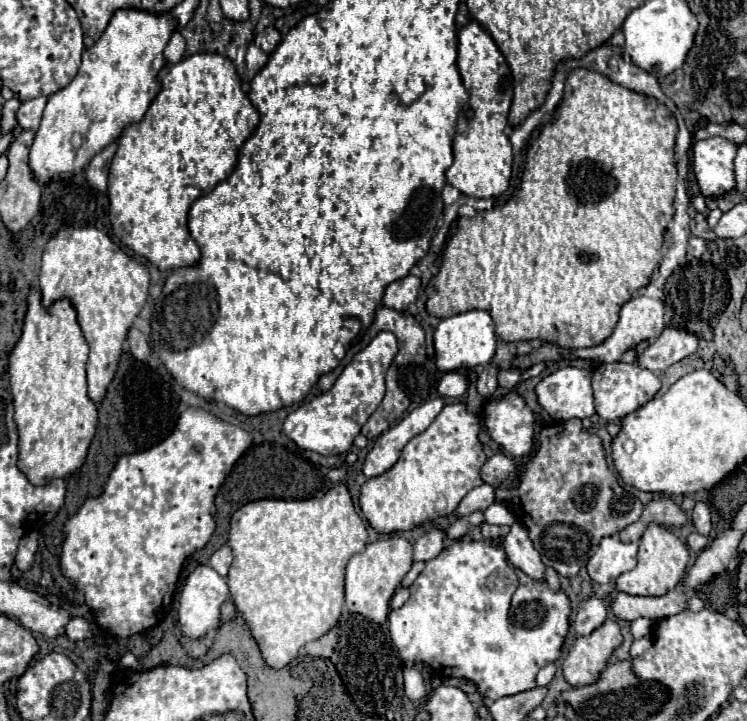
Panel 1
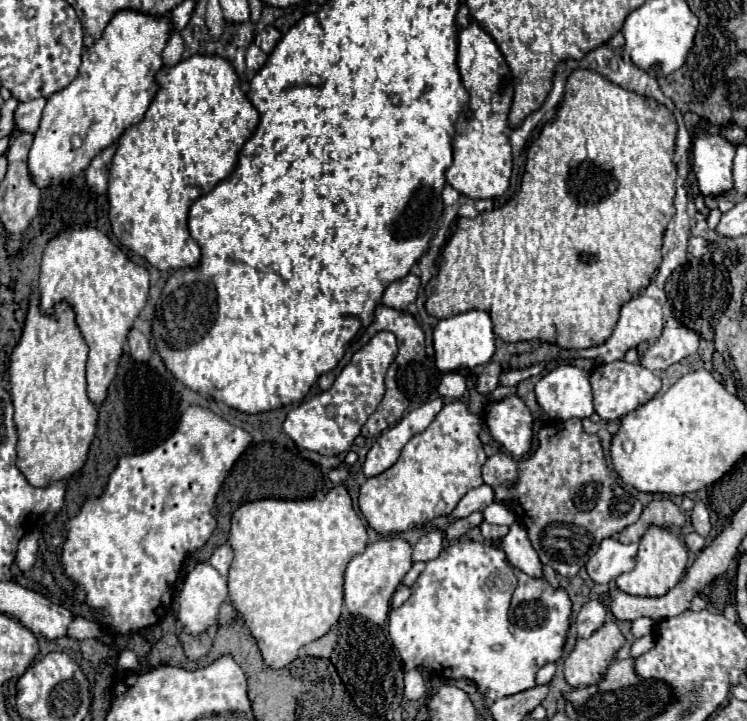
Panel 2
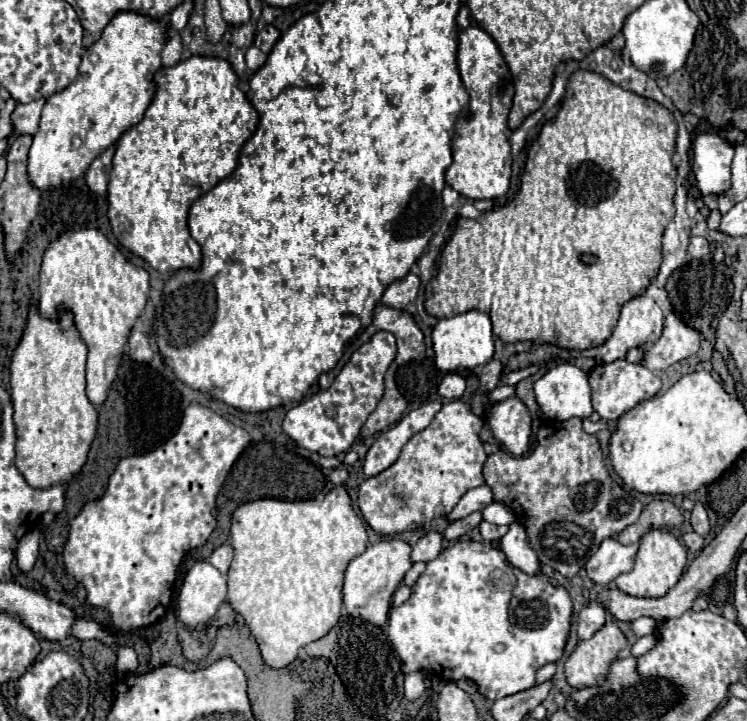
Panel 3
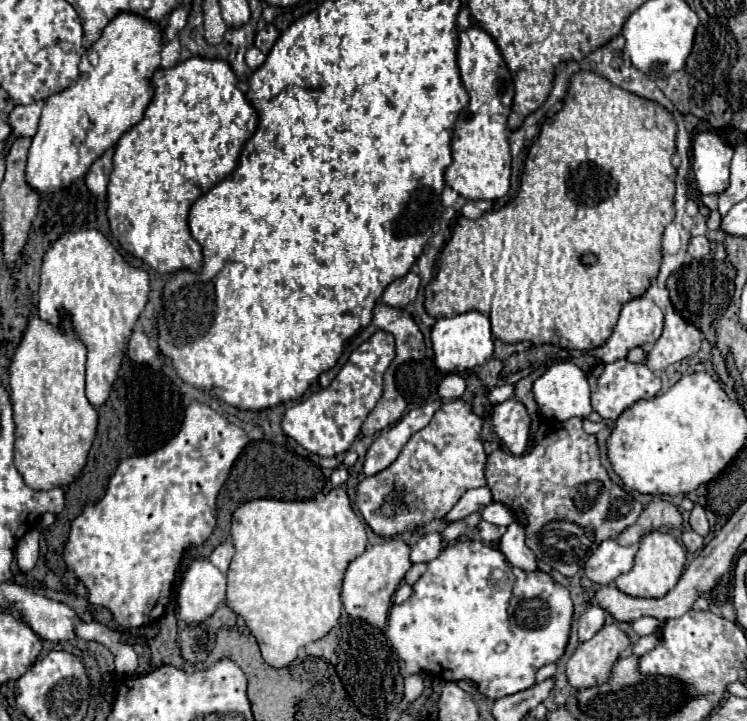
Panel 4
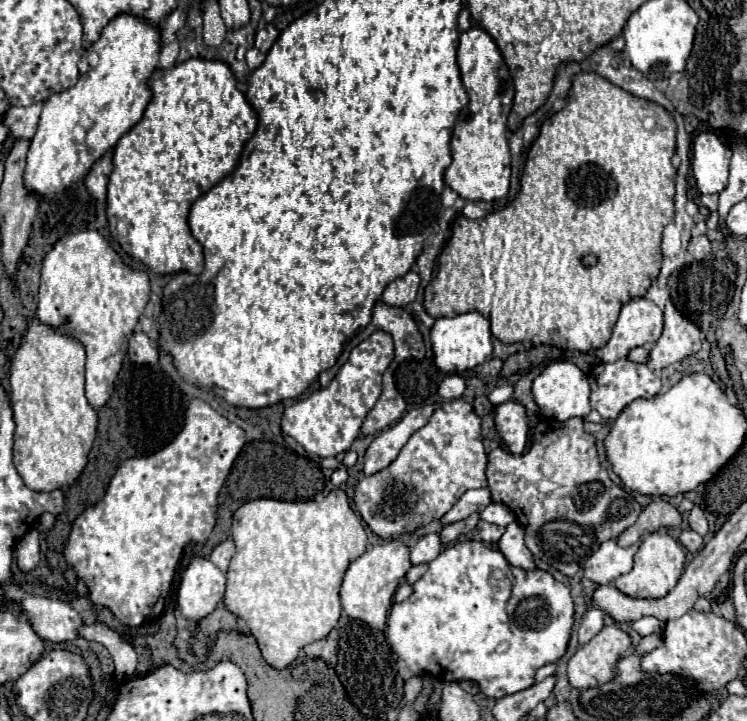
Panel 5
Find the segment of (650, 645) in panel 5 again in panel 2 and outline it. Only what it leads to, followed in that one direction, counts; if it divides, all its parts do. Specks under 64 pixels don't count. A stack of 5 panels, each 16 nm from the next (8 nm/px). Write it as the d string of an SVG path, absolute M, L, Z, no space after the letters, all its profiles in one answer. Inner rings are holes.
M654 634L637 639L631 646L631 656L636 658L646 653L655 645Z

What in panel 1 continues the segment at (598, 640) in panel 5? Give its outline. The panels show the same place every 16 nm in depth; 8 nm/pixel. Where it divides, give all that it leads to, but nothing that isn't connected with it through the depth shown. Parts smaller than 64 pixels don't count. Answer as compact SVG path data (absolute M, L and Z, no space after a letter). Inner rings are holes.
M612 620L604 622L588 638L576 638L564 660L566 682L574 688L594 684L608 666L610 656L618 646L622 646L622 642L624 638L620 634L620 628Z

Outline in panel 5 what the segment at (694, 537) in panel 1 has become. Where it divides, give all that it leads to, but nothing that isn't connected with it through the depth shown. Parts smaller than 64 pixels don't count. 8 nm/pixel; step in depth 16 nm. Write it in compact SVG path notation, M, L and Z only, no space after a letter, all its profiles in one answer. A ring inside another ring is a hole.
M684 530L684 532L680 534L678 542L680 542L688 552L692 552L692 554L702 548L702 536L700 536L698 532L694 532L694 530Z

